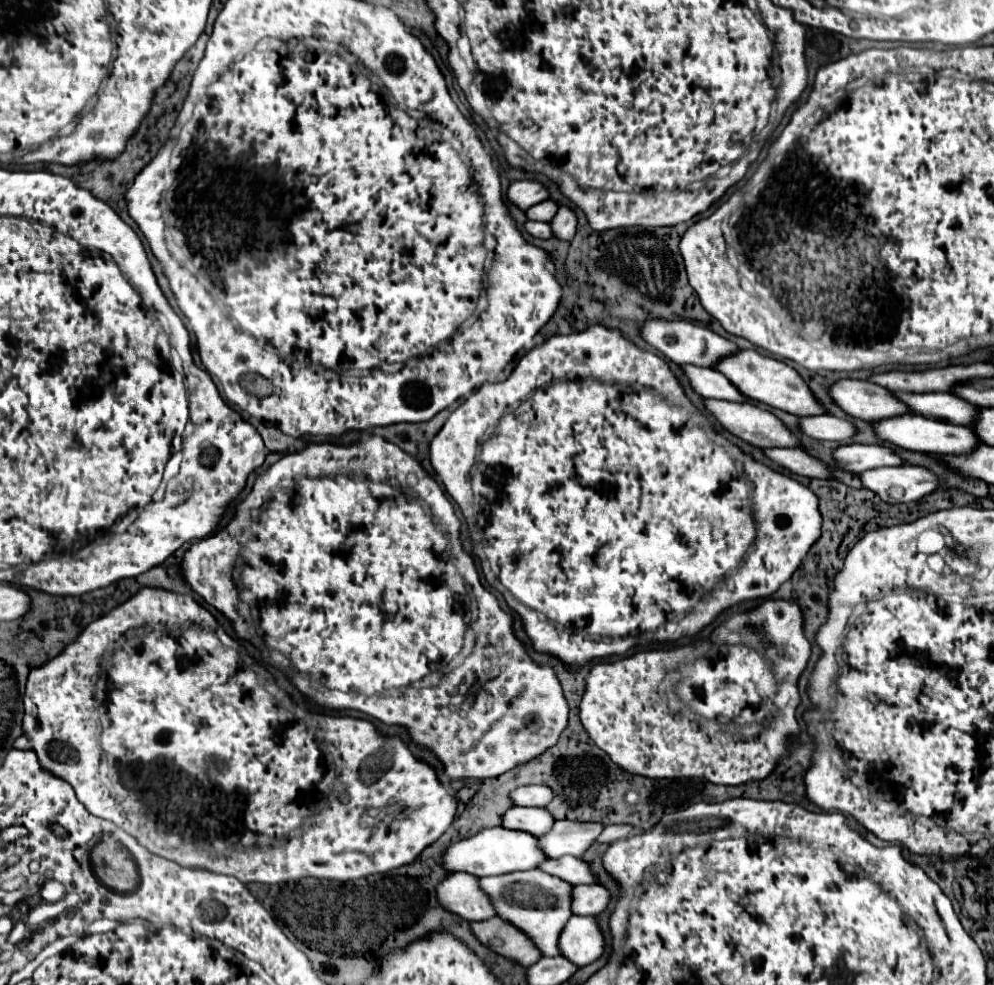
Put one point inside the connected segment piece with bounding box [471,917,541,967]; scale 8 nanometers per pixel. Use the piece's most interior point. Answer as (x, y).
(503, 939)

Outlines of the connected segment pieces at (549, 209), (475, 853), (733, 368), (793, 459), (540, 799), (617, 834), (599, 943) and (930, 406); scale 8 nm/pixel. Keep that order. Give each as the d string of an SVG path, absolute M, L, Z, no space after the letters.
M551 199L541 201L541 203L537 203L525 211L529 221L543 221L543 223L549 223L555 217L555 213L557 213L557 203Z
M503 827L483 829L467 839L455 841L443 851L443 869L451 873L469 873L475 877L489 877L489 875L503 875L513 871L527 871L537 867L543 859L543 853L535 845L535 837L527 835L525 831L507 831Z
M739 349L733 355L727 355L727 357L719 359L713 365L713 369L723 373L735 387L739 387L739 391L745 397L761 401L769 407L783 409L783 411L793 413L797 417L823 415L825 413L825 409L817 403L817 399L813 397L813 393L809 391L809 387L805 385L805 381L799 377L799 373L793 367L789 367L789 365L785 365L785 363L773 359L773 357L761 355L755 349Z
M771 447L763 449L763 455L775 461L777 465L785 467L787 471L803 477L823 477L829 479L829 467L815 457L807 455L801 449L781 449L781 447Z
M527 785L527 787L517 787L511 791L509 799L517 807L545 807L551 801L553 791L543 785Z
M605 827L595 843L613 843L617 839L625 839L633 833L633 827Z
M571 917L559 935L559 953L569 963L583 967L595 961L605 947L605 939L595 917Z
M895 393L895 397L913 413L939 419L947 423L959 423L967 425L973 423L977 415L977 407L971 407L971 403L957 399L951 393Z

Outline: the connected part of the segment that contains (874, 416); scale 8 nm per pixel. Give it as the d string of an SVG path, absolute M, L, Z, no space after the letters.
M839 379L827 389L827 393L841 411L863 421L879 421L883 417L909 413L889 389L869 381Z

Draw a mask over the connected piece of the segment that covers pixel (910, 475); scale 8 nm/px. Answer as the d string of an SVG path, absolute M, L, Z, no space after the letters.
M899 465L869 469L859 475L863 487L877 493L885 503L917 501L937 489L937 479L929 469Z

